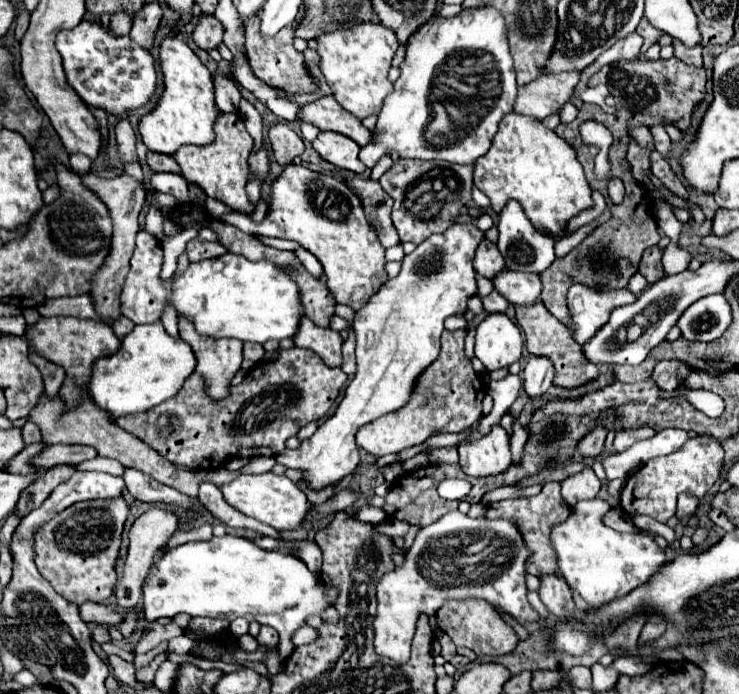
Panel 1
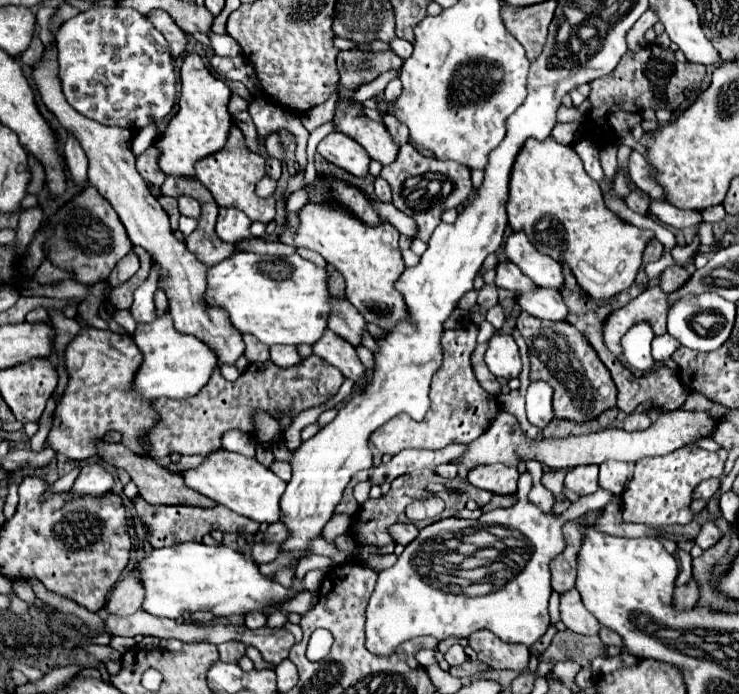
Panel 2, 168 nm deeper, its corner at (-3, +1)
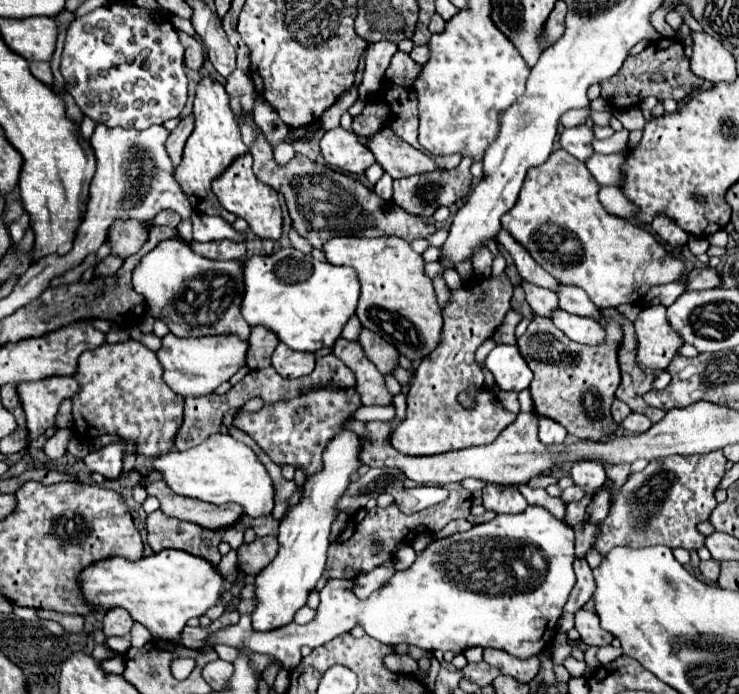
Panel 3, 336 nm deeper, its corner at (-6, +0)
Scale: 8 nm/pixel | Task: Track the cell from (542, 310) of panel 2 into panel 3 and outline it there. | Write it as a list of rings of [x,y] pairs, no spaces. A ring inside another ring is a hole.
[[[562,309],[552,311],[550,319],[572,341],[578,341],[578,343],[584,343],[584,345],[596,345],[604,339],[604,329],[594,319],[586,319],[582,315],[572,315],[572,313],[562,311]]]

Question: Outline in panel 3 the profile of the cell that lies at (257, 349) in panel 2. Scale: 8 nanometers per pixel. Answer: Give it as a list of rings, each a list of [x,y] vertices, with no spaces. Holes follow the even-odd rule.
[[[252,327],[252,335],[248,339],[248,367],[250,369],[262,369],[270,367],[270,357],[278,345],[276,335],[270,331],[264,331],[264,327]]]

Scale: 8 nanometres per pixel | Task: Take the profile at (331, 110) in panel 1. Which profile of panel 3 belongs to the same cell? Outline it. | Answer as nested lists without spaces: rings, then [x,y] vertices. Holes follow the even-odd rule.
[[[388,125],[382,127],[376,135],[364,137],[362,141],[372,151],[382,169],[392,175],[392,179],[438,169],[438,165],[428,155],[404,143]]]

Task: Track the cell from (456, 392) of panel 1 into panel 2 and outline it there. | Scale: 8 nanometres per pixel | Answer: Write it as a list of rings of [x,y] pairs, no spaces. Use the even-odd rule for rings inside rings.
[[[467,322],[465,326],[447,330],[441,338],[443,348],[443,364],[433,374],[431,382],[431,408],[423,422],[415,422],[409,418],[409,414],[399,414],[397,418],[391,418],[385,426],[377,428],[371,434],[371,442],[379,448],[383,454],[397,454],[405,448],[427,448],[427,450],[441,450],[453,442],[457,444],[469,444],[477,440],[493,422],[499,404],[497,398],[491,396],[487,390],[481,388],[477,382],[473,368],[471,368],[471,352],[477,346],[477,330],[473,322]]]

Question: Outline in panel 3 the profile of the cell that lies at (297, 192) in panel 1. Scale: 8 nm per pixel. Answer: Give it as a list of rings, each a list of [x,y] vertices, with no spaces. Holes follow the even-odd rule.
[[[394,235],[384,237],[334,237],[324,243],[326,261],[332,265],[348,265],[358,273],[360,299],[356,315],[362,327],[382,335],[408,359],[422,359],[440,341],[442,313],[436,303],[432,281],[424,275],[422,255]]]

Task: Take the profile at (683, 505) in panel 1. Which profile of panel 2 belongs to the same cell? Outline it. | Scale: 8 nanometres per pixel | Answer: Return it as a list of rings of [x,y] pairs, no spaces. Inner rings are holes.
[[[711,478],[711,480],[705,480],[703,484],[699,484],[695,488],[695,500],[697,498],[703,498],[703,500],[711,500],[711,496],[719,490],[721,486],[721,480],[719,478]]]

